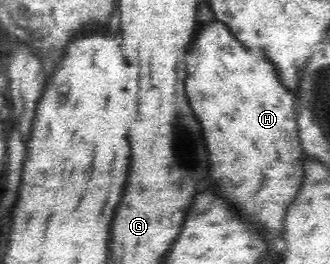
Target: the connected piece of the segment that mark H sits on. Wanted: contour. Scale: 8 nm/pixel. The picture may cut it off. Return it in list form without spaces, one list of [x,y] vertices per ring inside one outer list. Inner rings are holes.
[[[218,19],[202,26],[195,43],[191,43],[185,56],[185,68],[188,70],[185,92],[206,136],[210,152],[210,174],[220,192],[228,196],[230,204],[234,204],[244,218],[252,220],[256,226],[262,226],[272,244],[274,238],[280,238],[286,208],[300,192],[305,174],[302,168],[304,154],[294,112],[294,94],[282,84],[274,64],[266,56],[250,54],[242,41],[238,41],[232,31]]]

